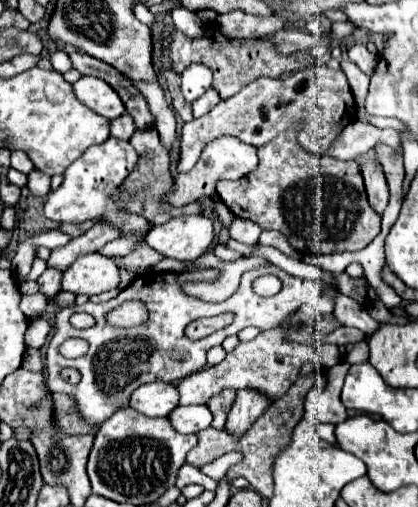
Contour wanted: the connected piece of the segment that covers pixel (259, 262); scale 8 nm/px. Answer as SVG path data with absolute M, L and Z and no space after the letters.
M241 257L224 272L220 270L220 278L216 282L196 282L196 284L184 284L184 292L208 302L222 302L228 296L232 296L238 288L238 280L247 269L256 269L271 263L258 257Z

